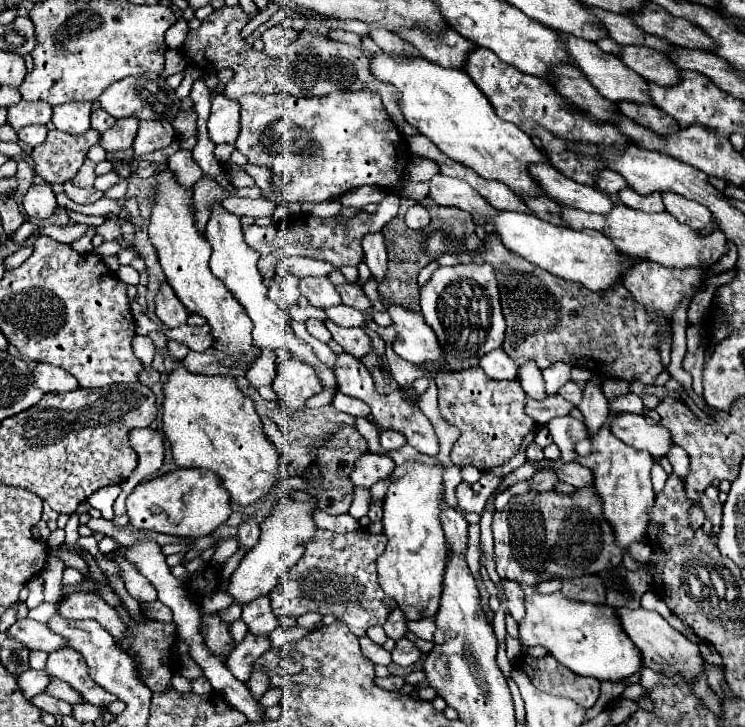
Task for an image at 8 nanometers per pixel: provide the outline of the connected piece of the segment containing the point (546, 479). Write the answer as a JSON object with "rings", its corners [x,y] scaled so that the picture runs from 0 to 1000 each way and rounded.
{"rings":[[[744,642],[738,645],[728,645],[722,648],[714,659],[711,659],[711,673],[714,675],[740,675],[744,674],[744,670],[752,664],[749,659],[749,651]]]}

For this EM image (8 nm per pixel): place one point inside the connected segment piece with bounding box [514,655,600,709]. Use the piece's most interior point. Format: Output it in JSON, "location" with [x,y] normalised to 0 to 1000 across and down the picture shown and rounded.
{"location":[734,927]}

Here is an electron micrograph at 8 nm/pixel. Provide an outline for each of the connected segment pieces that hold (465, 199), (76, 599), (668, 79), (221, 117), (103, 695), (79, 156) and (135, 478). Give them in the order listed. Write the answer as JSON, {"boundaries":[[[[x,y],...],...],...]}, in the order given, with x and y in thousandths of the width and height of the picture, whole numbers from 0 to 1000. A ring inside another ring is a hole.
{"boundaries":[[[[583,241],[577,249],[577,265],[574,274],[585,282],[596,282],[596,285],[615,285],[620,290],[628,290],[631,296],[660,296],[660,285],[658,279],[652,279],[652,274],[647,274],[647,268],[642,268],[626,249],[612,246],[612,243],[601,243],[601,241]]],[[[97,816],[81,827],[78,846],[86,851],[113,853],[123,851],[133,856],[162,887],[169,873],[169,857],[158,849],[156,838],[148,835],[140,824],[126,816]]],[[[838,62],[838,65],[832,65],[830,78],[840,92],[854,98],[867,111],[875,111],[875,114],[883,114],[883,117],[910,114],[910,95],[886,70],[878,70],[872,65]]],[[[295,128],[282,131],[285,155],[279,164],[279,186],[287,199],[303,197],[317,199],[322,186],[322,144],[319,139],[309,139]]],[[[83,890],[72,898],[67,898],[62,926],[89,937],[97,948],[102,948],[123,970],[142,972],[150,964],[156,964],[153,956],[148,956],[142,948],[132,945],[132,939],[126,939],[121,934],[118,917],[115,917],[110,901],[105,901],[105,895],[99,895],[97,890]]],[[[78,177],[64,180],[62,197],[43,208],[48,241],[64,252],[94,249],[105,238],[118,205],[132,197],[132,191],[134,183],[126,177],[115,180],[115,186],[94,186]]],[[[199,587],[196,590],[177,590],[172,596],[172,604],[174,604],[174,612],[180,615],[180,620],[185,623],[185,642],[164,664],[164,678],[153,692],[154,710],[169,706],[168,689],[169,684],[174,681],[177,670],[185,667],[193,656],[212,648],[217,640],[217,631],[220,631],[220,601],[215,593],[204,593]]]]}

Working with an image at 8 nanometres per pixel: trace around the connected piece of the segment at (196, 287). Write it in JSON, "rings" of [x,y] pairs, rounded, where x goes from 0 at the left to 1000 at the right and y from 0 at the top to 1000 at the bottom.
{"rings":[[[220,235],[212,246],[212,271],[204,285],[201,309],[199,309],[201,331],[212,345],[215,365],[226,381],[226,392],[234,398],[239,411],[255,431],[271,433],[279,439],[282,461],[287,466],[287,480],[303,488],[330,488],[344,480],[338,469],[338,444],[325,420],[303,400],[301,389],[285,378],[279,359],[282,359],[282,334],[268,323],[260,312],[260,285],[258,268],[247,263],[236,243],[228,235]]]}

